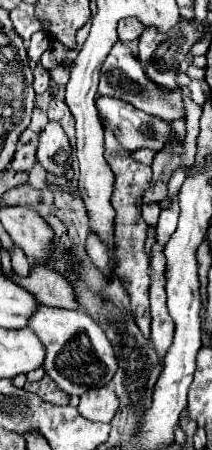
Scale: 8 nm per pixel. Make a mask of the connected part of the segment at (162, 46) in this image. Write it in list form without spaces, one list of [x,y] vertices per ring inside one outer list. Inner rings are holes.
[[[178,22],[170,32],[158,32],[146,28],[140,36],[138,62],[144,66],[144,72],[164,90],[178,90],[176,68],[180,58],[192,48],[196,40],[196,28],[188,22]]]

